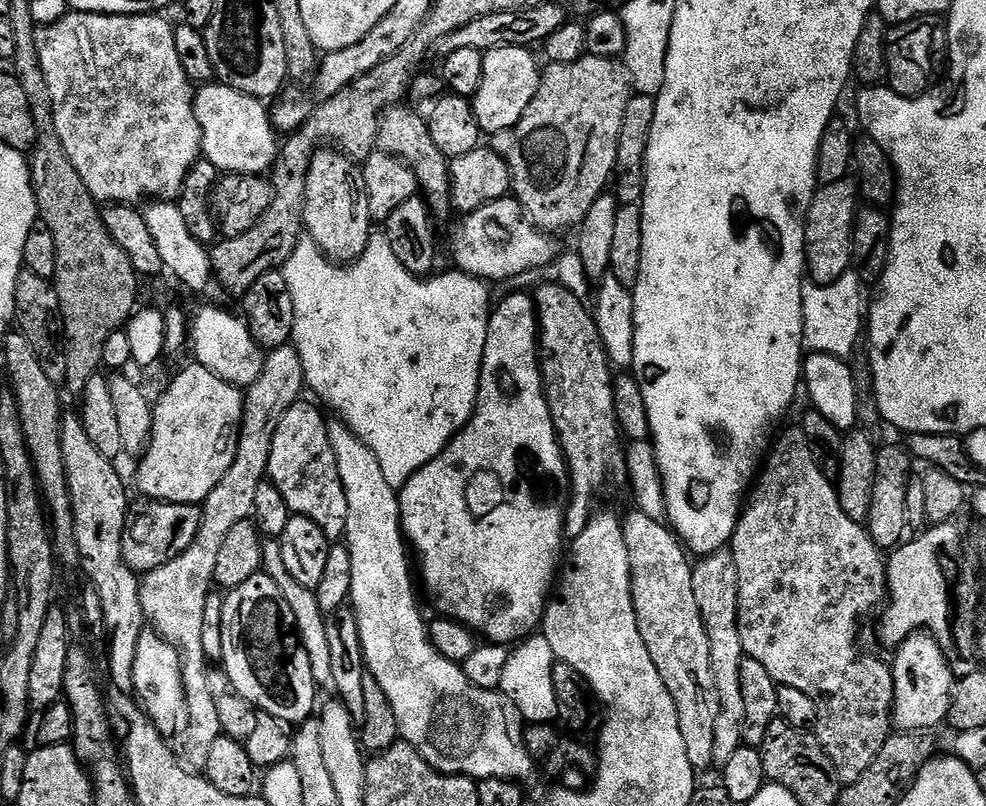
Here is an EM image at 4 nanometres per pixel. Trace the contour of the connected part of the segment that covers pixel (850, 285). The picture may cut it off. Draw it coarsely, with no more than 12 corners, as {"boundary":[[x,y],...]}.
{"boundary":[[858,274],[802,290],[804,347],[851,357],[862,340]]}

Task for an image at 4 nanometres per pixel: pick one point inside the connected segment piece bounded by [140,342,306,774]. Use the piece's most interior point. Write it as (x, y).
(173, 597)

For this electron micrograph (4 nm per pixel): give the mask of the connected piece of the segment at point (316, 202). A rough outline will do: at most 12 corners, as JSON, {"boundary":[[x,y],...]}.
{"boundary":[[335,147],[312,155],[304,226],[329,260],[374,234],[363,171]]}

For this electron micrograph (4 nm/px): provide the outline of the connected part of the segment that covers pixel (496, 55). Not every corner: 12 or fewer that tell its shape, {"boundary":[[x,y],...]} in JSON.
{"boundary":[[532,48],[484,53],[481,133],[515,129],[542,75]]}

